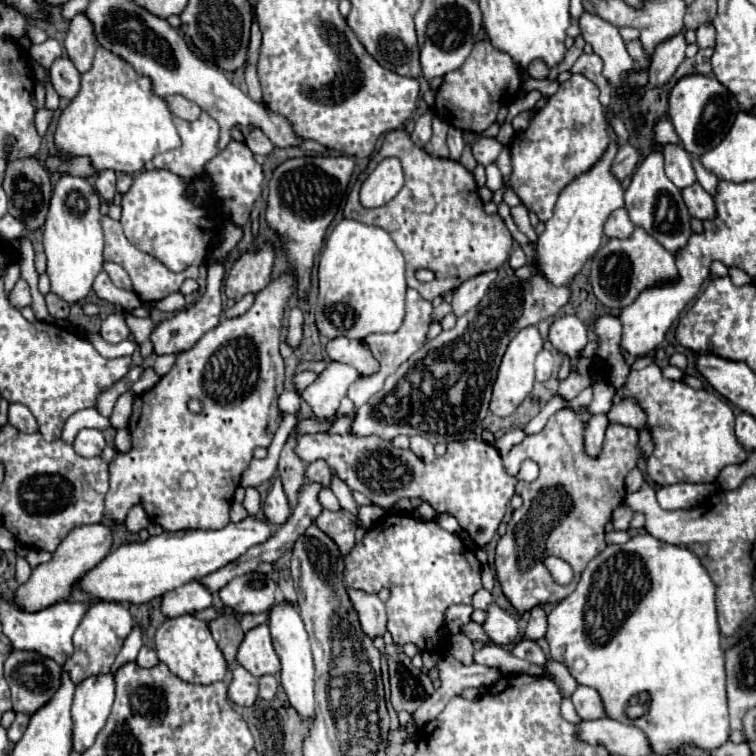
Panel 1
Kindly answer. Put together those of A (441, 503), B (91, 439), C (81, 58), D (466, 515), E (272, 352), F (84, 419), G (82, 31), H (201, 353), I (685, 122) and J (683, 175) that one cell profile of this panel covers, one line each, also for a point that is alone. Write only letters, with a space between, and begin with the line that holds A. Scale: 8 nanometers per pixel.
A D
B
C G
E H
F
I
J

